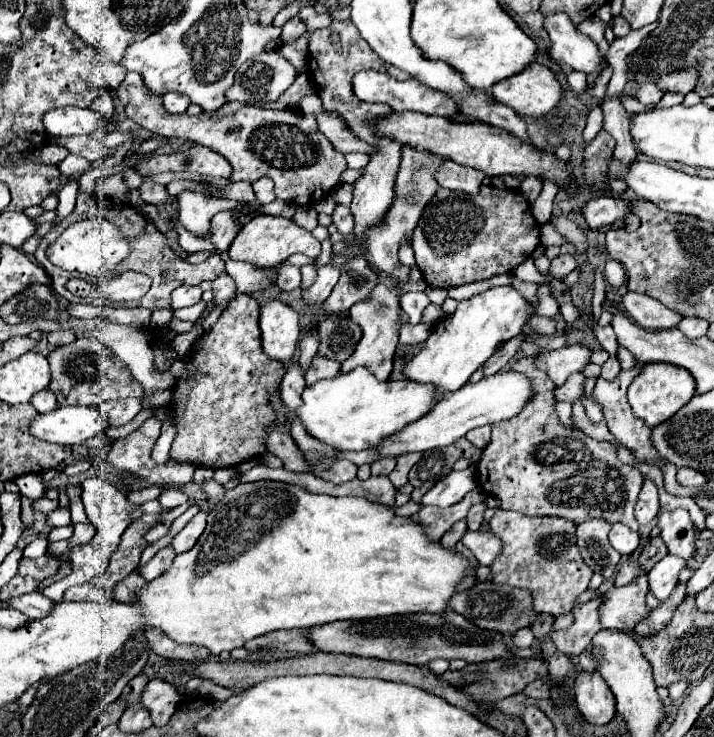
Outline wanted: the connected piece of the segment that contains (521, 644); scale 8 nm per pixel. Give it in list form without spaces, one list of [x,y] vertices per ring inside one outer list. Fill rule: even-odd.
[[[519,629],[519,631],[511,637],[511,643],[513,643],[517,649],[527,649],[527,647],[533,645],[533,641],[535,641],[535,637],[533,637],[531,629]]]

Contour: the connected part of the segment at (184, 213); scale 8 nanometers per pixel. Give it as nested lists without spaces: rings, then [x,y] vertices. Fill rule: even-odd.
[[[183,191],[177,195],[177,205],[179,205],[179,221],[183,223],[183,227],[195,237],[207,237],[211,217],[219,211],[237,207],[239,201],[213,199],[201,191]]]

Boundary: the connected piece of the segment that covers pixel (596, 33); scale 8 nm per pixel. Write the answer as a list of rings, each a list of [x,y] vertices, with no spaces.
[[[589,17],[589,19],[585,19],[583,23],[579,23],[581,33],[585,33],[587,37],[591,37],[591,39],[597,43],[599,53],[603,58],[610,47],[610,44],[607,43],[607,41],[605,41],[605,37],[603,37],[605,27],[607,27],[607,23],[605,23],[605,21],[601,21],[599,17]]]

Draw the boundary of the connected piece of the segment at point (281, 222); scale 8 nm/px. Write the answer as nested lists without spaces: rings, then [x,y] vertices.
[[[259,215],[255,219],[251,219],[247,225],[243,225],[243,229],[239,229],[239,233],[233,239],[227,253],[233,261],[245,261],[245,263],[251,263],[261,269],[271,269],[271,267],[281,265],[293,253],[303,253],[313,259],[319,257],[321,243],[309,231],[297,227],[291,219],[273,217],[273,215]]]

